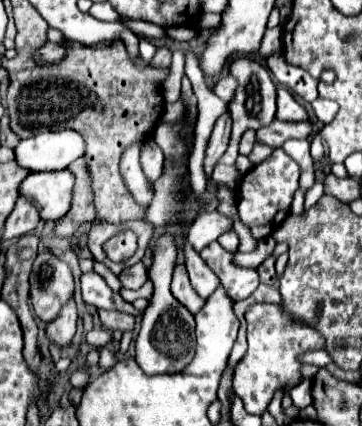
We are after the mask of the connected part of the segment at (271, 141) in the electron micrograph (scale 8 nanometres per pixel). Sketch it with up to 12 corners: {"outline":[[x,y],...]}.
{"outline":[[280,122],[256,130],[256,142],[280,148],[284,140],[308,138],[310,122]]}

